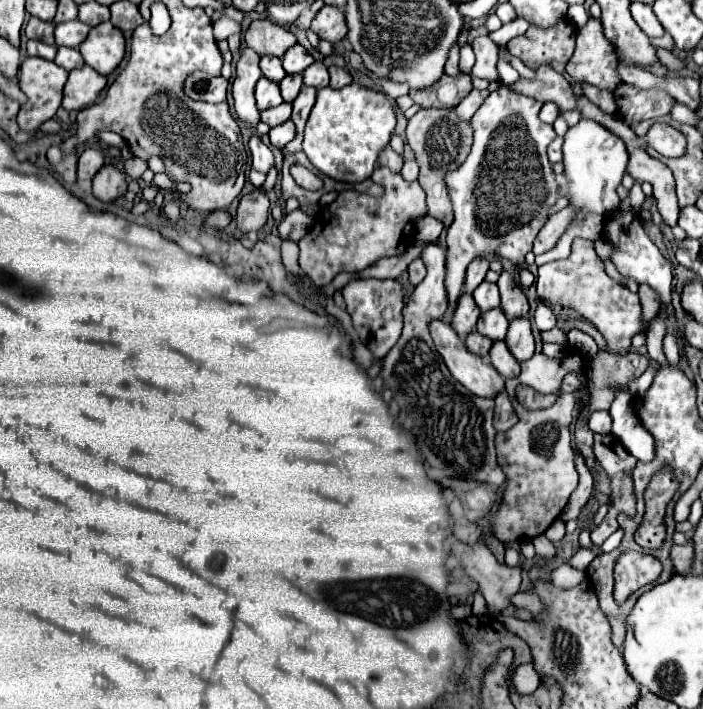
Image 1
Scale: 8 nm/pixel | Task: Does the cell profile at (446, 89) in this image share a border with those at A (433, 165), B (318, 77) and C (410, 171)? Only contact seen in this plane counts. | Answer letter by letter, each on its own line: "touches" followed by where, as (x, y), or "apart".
A: touches (438, 107)
B: apart
C: apart

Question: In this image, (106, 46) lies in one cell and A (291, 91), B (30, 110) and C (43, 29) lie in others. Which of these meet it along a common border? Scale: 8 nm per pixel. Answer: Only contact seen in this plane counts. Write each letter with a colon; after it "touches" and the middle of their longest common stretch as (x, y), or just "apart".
A: apart
B: apart
C: apart

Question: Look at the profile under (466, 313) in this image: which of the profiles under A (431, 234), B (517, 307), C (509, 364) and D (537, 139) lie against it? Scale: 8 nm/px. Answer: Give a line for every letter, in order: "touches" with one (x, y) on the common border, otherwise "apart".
A: apart
B: apart
C: apart
D: touches (456, 300)

